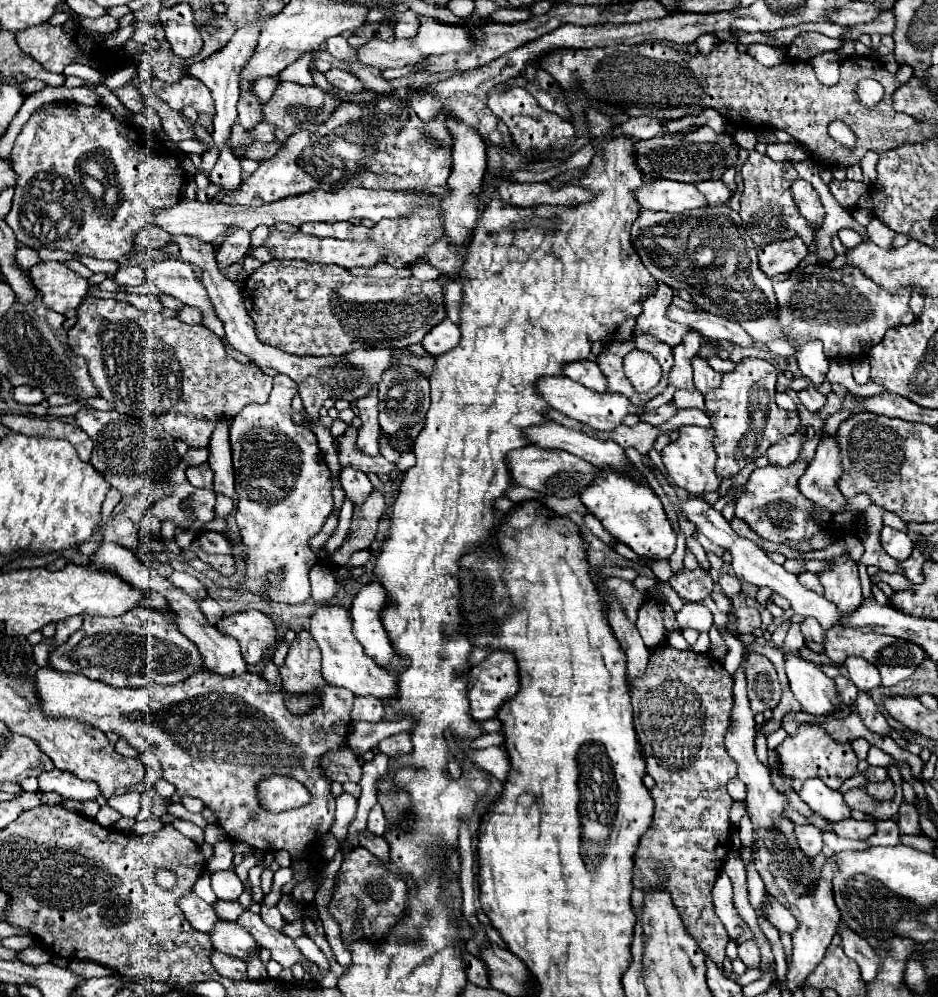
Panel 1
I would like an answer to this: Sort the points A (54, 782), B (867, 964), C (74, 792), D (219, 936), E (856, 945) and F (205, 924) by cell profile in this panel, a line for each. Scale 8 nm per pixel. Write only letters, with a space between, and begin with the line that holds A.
A C
B E
D
F

